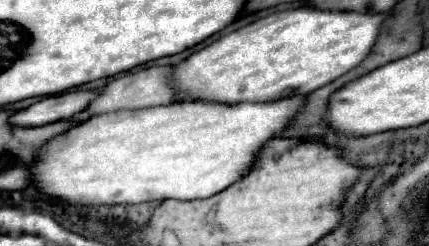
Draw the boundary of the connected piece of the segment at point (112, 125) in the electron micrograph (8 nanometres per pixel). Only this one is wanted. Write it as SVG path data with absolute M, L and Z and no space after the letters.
M293 96L293 98L285 98L285 100L277 100L277 102L269 102L269 104L233 104L233 106L215 104L215 102L187 102L187 104L185 102L173 102L167 106L155 106L155 108L145 108L145 110L91 116L89 120L79 122L75 128L71 128L65 136L67 140L59 136L59 138L53 138L47 144L43 144L43 148L39 148L39 164L35 164L35 188L47 196L55 196L55 198L61 198L61 200L74 205L109 204L111 206L111 204L141 204L141 202L167 200L167 198L175 198L175 200L209 198L209 196L225 190L229 184L237 182L241 176L245 176L249 172L261 146L265 142L269 142L271 138L275 138L277 132L281 132L281 128L287 126L291 116L295 116L295 112L299 112L303 100L305 100L303 96Z

